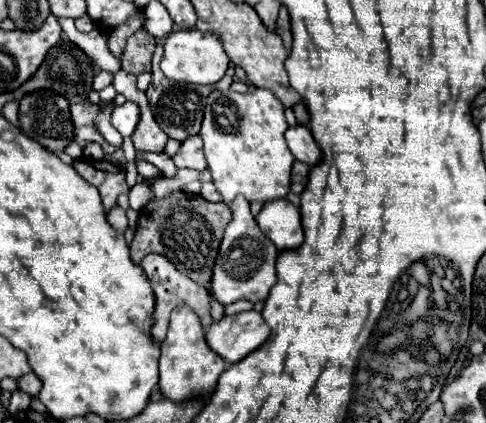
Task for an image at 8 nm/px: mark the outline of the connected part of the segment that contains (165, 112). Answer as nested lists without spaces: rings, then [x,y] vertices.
[[[154,59],[152,61],[152,83],[150,83],[150,89],[146,91],[146,97],[150,101],[154,119],[160,125],[160,129],[168,137],[182,143],[190,135],[200,133],[200,123],[202,123],[202,113],[204,113],[202,109],[204,109],[206,97],[212,89],[214,89],[214,85],[202,87],[202,85],[182,85],[182,83],[176,83],[176,81],[168,81],[164,77],[164,73],[160,71],[160,59]]]

